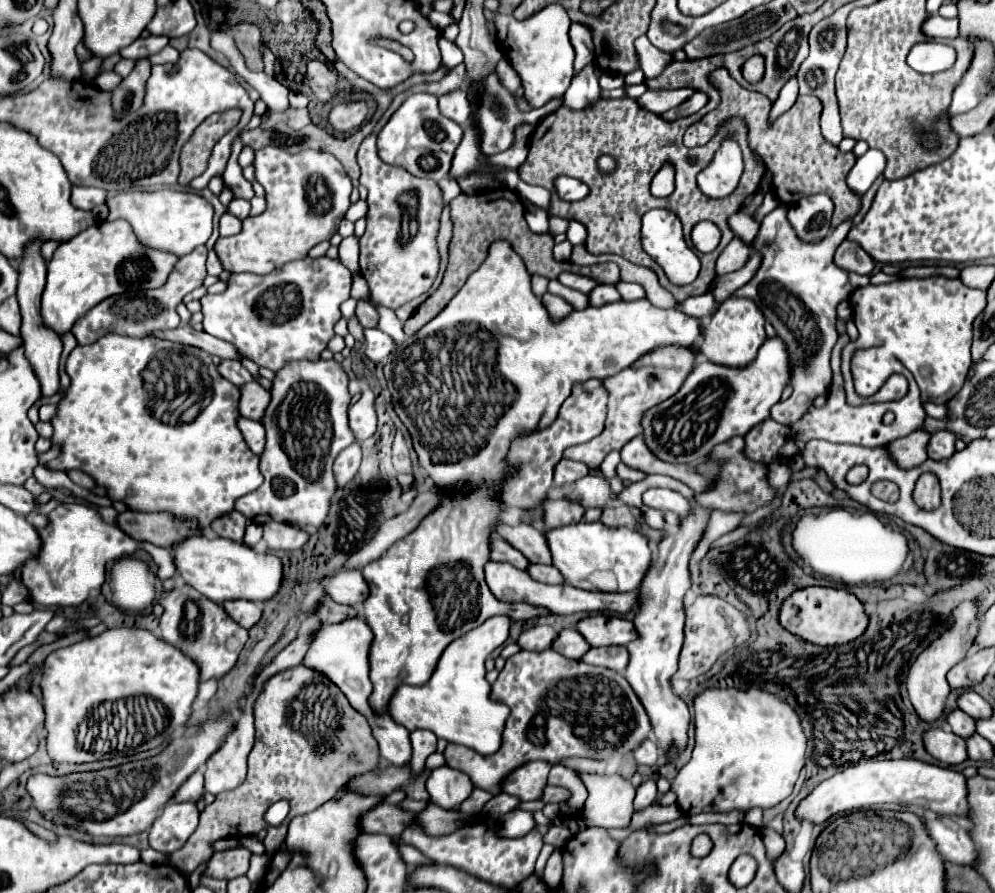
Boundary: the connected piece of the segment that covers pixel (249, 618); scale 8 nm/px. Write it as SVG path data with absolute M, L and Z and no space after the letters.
M250 600L224 602L222 608L228 612L228 616L232 616L246 630L254 628L260 622L260 618L262 618L262 606L256 604L256 602L250 602Z

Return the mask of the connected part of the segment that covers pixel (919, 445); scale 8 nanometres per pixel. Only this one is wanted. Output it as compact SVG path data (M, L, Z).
M918 428L912 434L908 434L904 438L898 438L896 442L890 442L888 450L900 466L914 468L914 466L922 464L928 458L928 454L926 454L928 438L930 438L930 434L922 428Z

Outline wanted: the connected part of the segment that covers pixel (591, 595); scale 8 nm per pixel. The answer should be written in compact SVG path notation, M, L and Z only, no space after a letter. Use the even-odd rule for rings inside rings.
M488 562L484 572L486 572L486 582L488 582L492 594L498 600L544 606L552 614L576 614L576 612L584 612L584 614L604 614L604 612L628 614L628 612L634 612L640 606L640 594L638 592L610 594L610 592L588 592L588 590L580 590L580 588L574 588L574 586L568 586L568 584L562 584L562 586L560 584L558 586L542 584L542 582L536 582L528 572L516 570L508 562Z

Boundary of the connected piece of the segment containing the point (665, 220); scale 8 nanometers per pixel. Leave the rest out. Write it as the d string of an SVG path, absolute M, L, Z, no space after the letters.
M654 208L654 210L650 210L642 216L642 246L664 268L666 276L674 284L688 284L698 276L700 260L692 250L688 250L688 246L684 242L684 236L682 236L680 218L676 218L676 214L672 214L672 210Z

